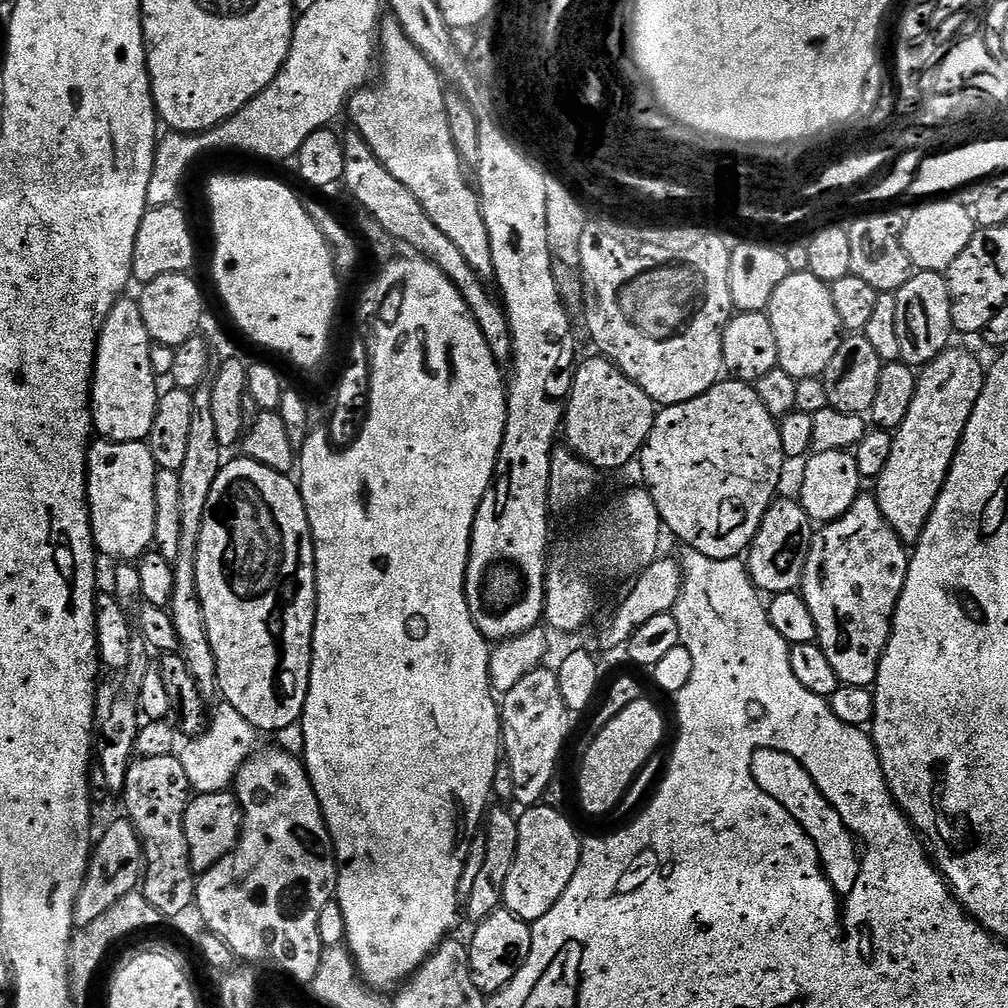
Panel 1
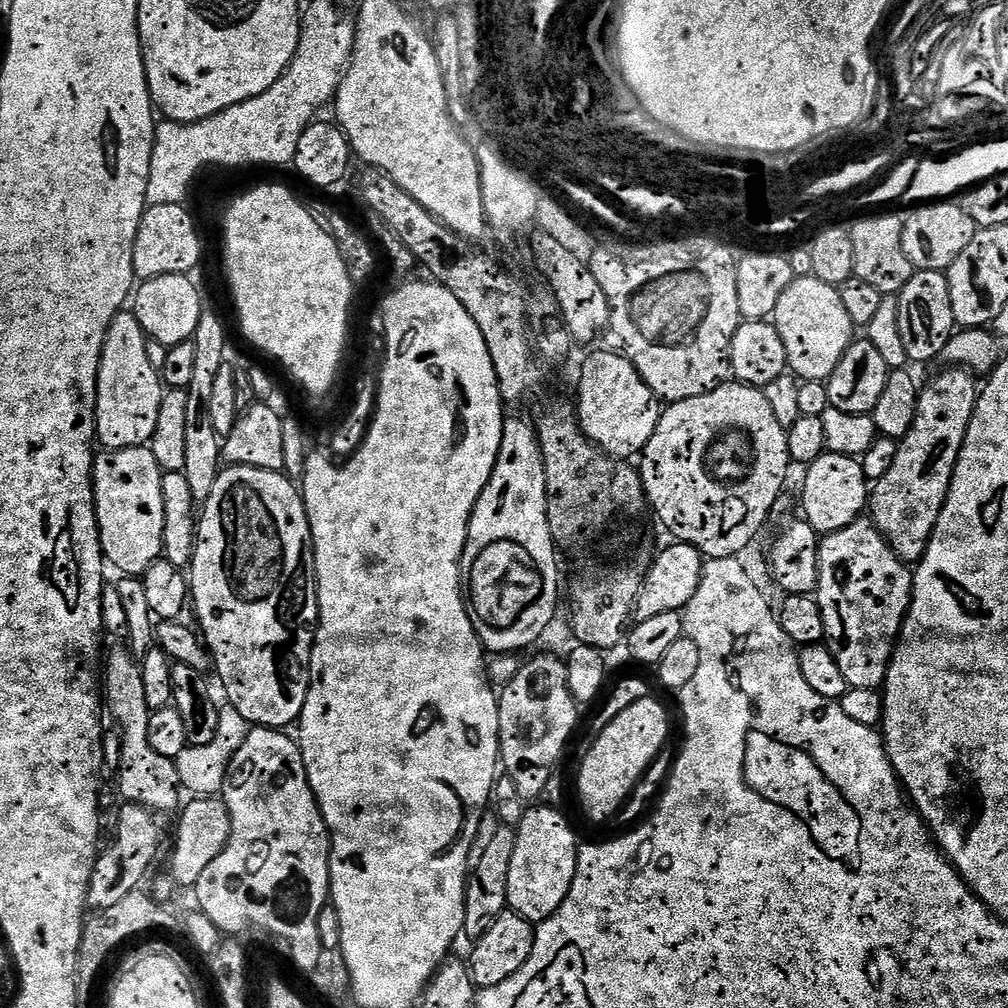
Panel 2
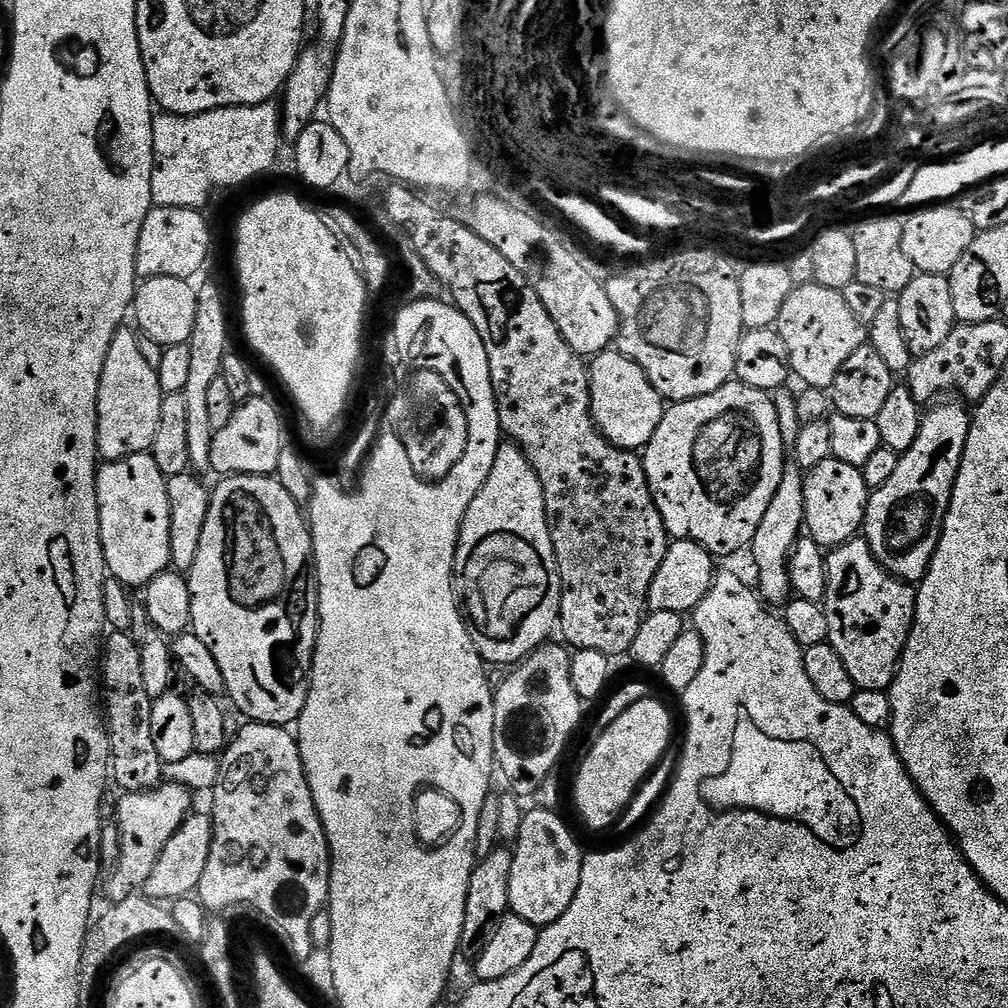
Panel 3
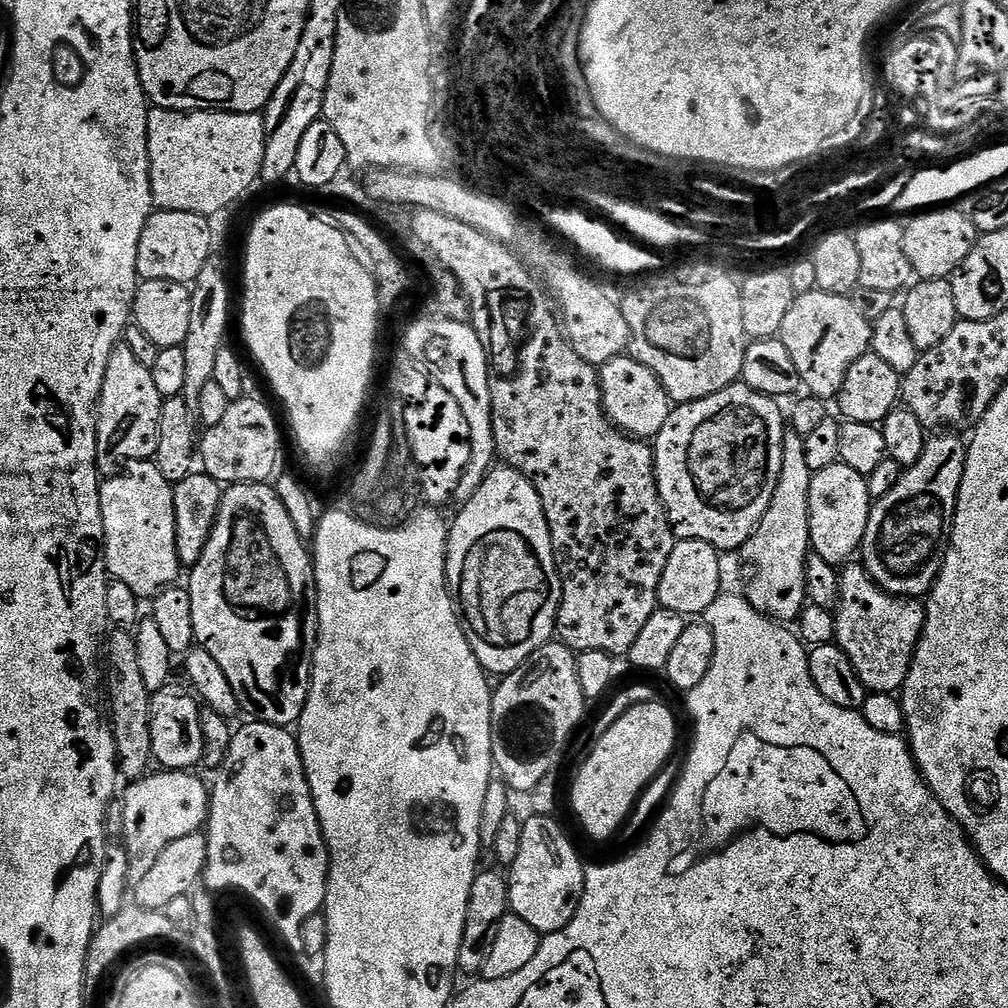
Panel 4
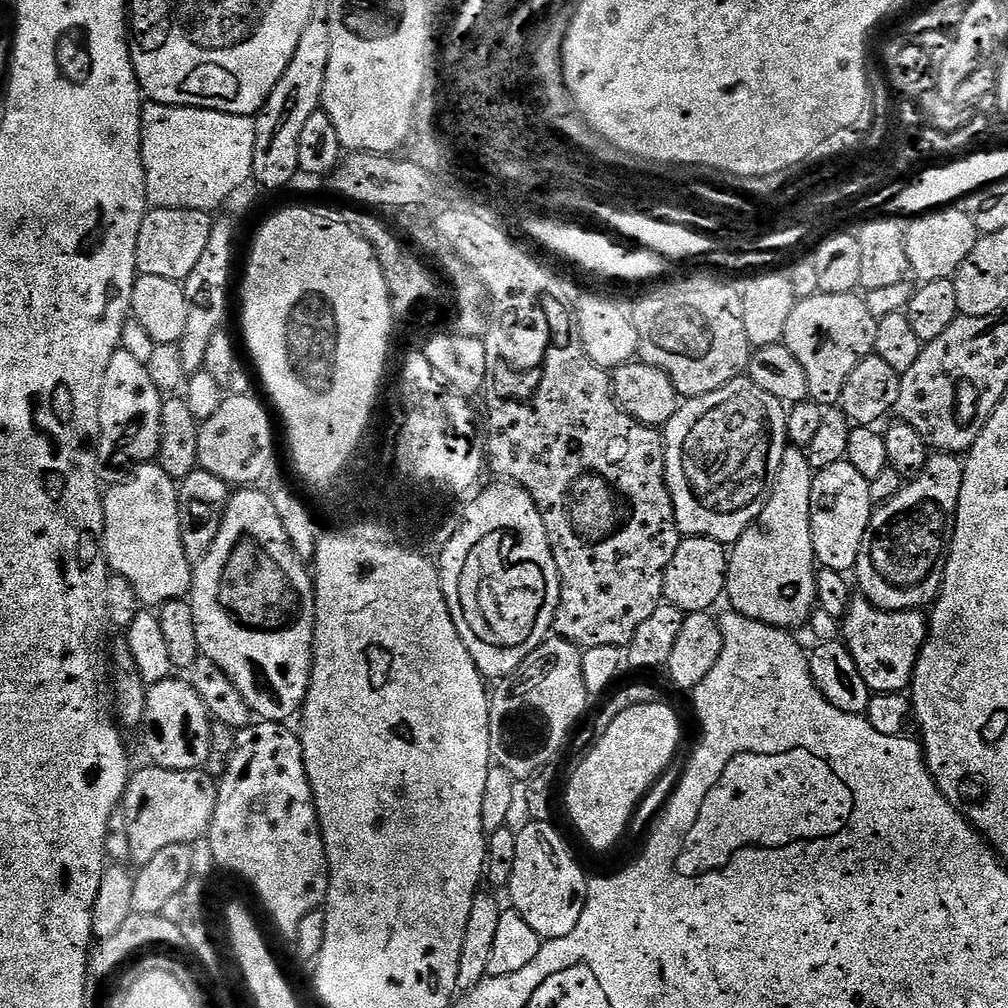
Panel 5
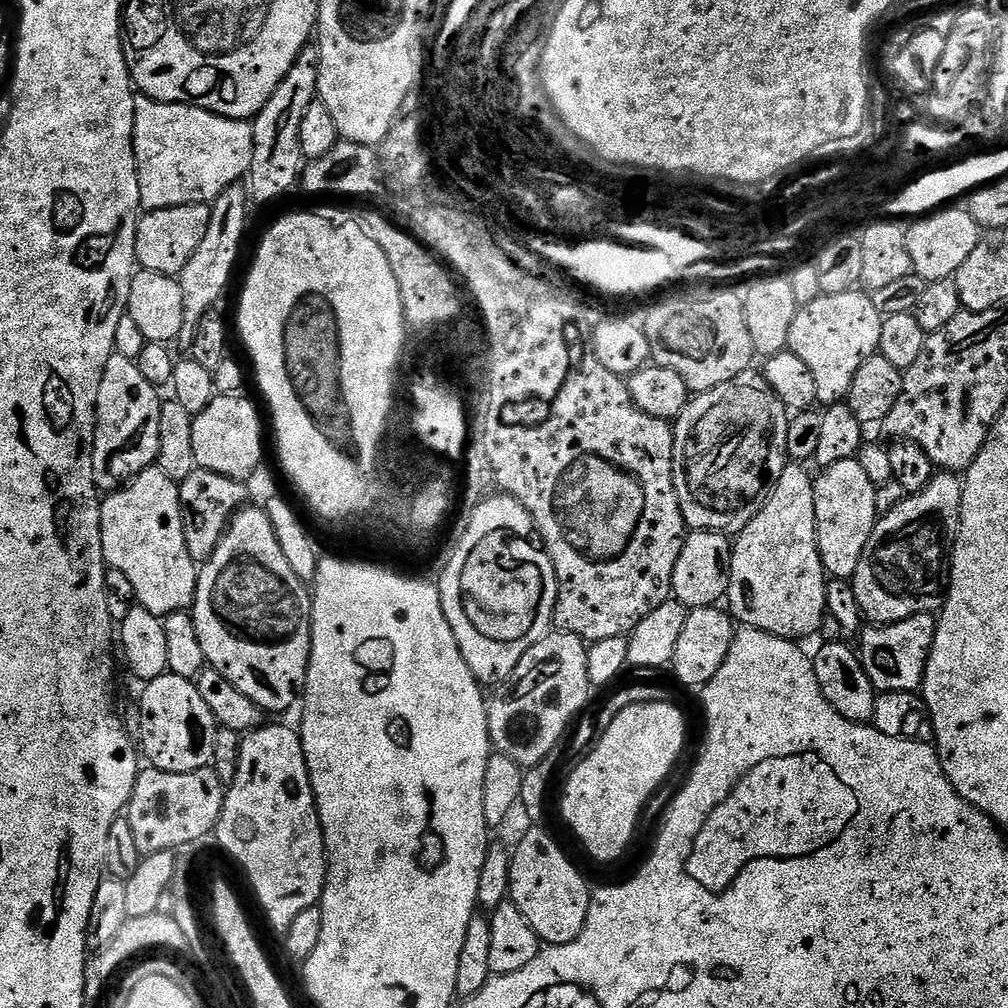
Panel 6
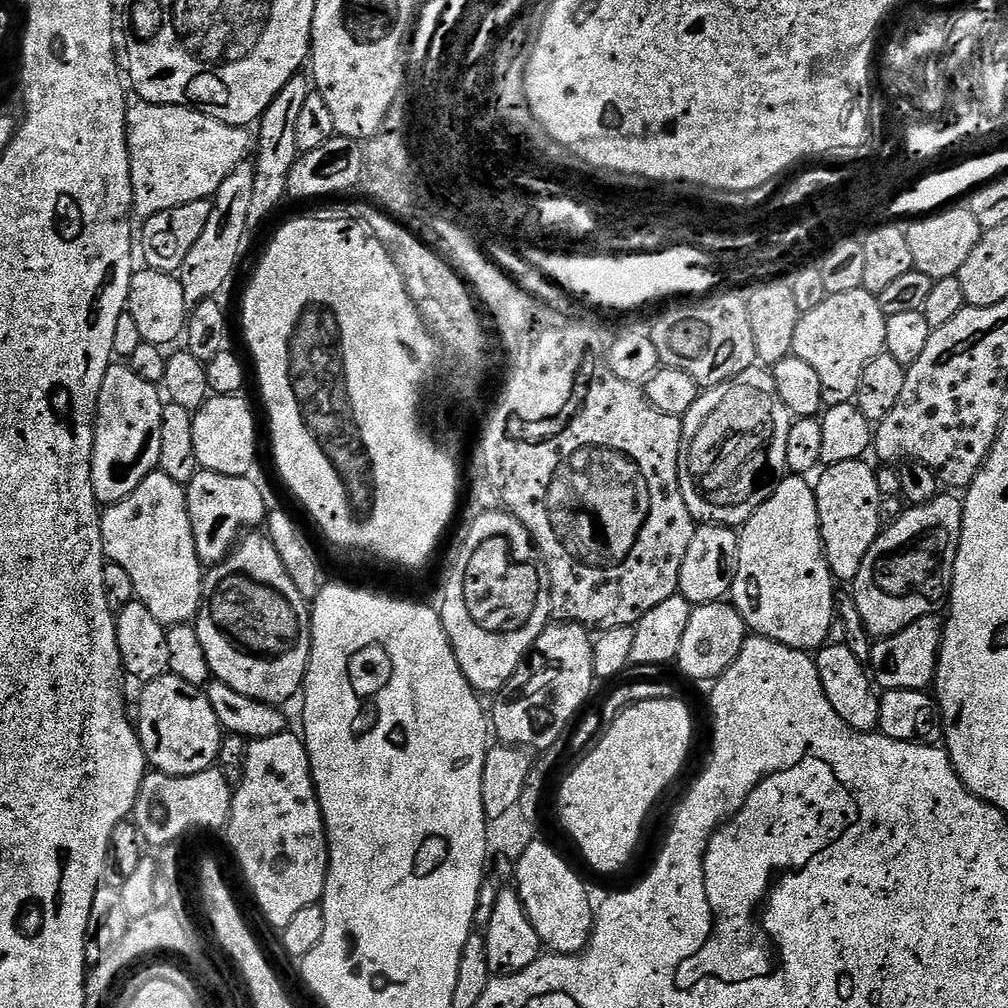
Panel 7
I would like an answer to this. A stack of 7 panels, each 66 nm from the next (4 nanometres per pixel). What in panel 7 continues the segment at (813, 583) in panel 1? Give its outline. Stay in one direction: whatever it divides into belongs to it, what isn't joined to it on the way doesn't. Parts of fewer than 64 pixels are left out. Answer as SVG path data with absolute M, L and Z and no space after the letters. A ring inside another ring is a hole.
M933 614L918 618L918 622L906 626L906 630L877 639L873 643L870 672L881 689L901 688L918 692L927 689L935 681L945 626L945 621L938 617Z

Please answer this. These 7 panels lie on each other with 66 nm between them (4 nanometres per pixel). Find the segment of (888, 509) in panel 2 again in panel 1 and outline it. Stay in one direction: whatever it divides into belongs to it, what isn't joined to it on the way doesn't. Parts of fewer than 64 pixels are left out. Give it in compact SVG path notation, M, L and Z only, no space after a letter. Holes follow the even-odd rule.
M956 347L945 348L919 373L914 390L914 402L910 402L910 411L900 427L895 429L892 438L894 450L890 454L890 462L886 462L886 470L882 470L882 474L874 484L876 487L874 495L884 517L890 522L898 538L908 546L915 545L938 502L950 466L960 448L962 434L970 422L970 414L984 389L985 365L980 365L980 360L974 353Z

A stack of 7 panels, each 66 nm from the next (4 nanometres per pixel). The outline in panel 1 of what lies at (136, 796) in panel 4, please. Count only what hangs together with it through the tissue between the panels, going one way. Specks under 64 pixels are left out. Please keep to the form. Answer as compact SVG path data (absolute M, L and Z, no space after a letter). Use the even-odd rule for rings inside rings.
M116 820L104 832L104 837L95 841L92 859L88 862L88 873L82 882L82 890L76 899L74 922L76 928L85 928L94 922L94 918L102 918L118 898L126 898L126 894L137 891L144 870L144 846L140 835L131 820Z

